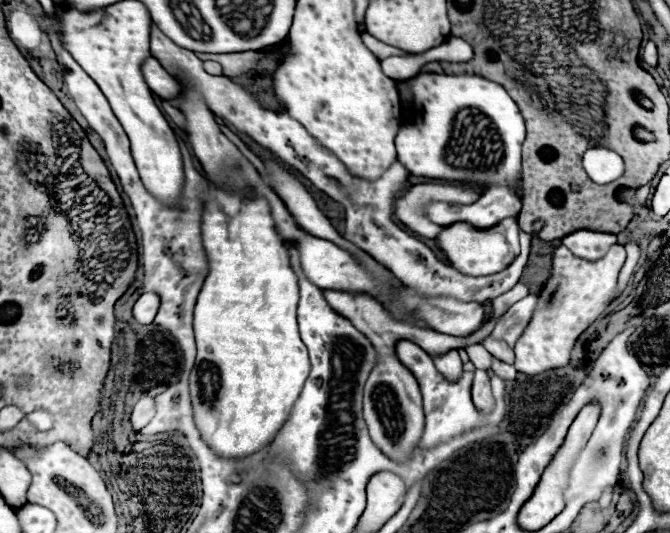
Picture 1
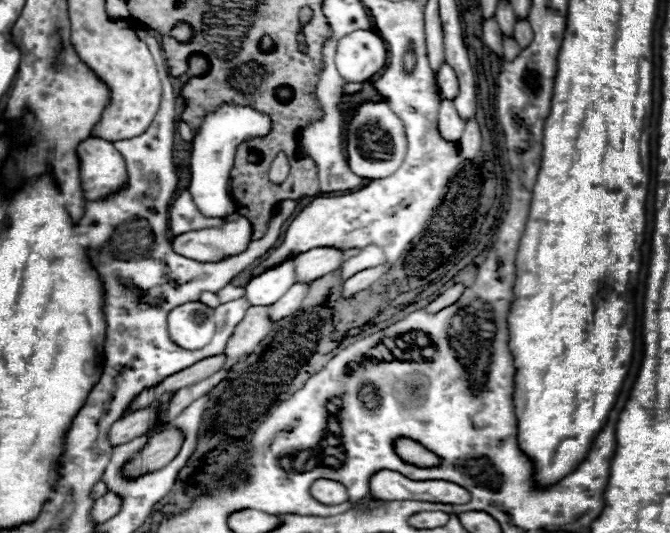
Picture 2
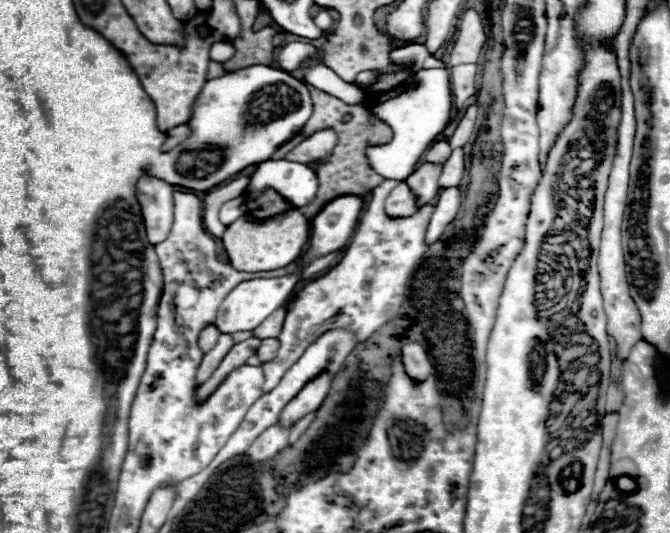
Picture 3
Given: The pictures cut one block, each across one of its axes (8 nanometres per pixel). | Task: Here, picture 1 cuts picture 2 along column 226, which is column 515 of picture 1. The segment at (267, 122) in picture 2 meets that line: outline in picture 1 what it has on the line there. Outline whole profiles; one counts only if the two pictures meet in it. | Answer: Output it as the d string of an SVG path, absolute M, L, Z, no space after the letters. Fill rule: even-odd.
M448 38L444 44L424 54L388 56L380 60L380 64L384 74L390 78L414 76L410 80L396 80L398 90L410 88L410 92L414 94L412 104L414 124L404 124L396 136L398 160L406 166L406 170L414 176L444 178L444 180L474 180L488 186L488 190L482 194L482 200L478 198L478 202L474 202L472 206L450 204L450 202L430 202L424 208L426 216L440 226L446 226L452 222L470 222L478 228L486 228L486 226L498 224L498 220L504 220L508 216L518 216L522 206L518 196L520 162L522 162L520 146L526 136L522 114L514 104L514 100L508 96L508 92L492 80L486 80L476 74L450 76L450 74L420 72L420 68L432 60L466 62L470 58L472 58L472 46L468 46L460 38ZM488 128L494 128L494 132L497 131L500 136L494 136L494 140L490 140L486 132Z

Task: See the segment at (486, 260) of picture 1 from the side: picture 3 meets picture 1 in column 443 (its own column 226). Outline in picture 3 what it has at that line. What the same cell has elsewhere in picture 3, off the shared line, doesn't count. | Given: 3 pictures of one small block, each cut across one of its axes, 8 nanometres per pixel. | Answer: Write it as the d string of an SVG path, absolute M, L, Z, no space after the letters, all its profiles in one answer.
M288 210L262 222L248 222L246 218L238 218L226 228L222 244L228 252L230 264L240 272L268 272L284 268L290 262L294 262L300 256L308 238L310 238L310 226L306 216L300 210Z

